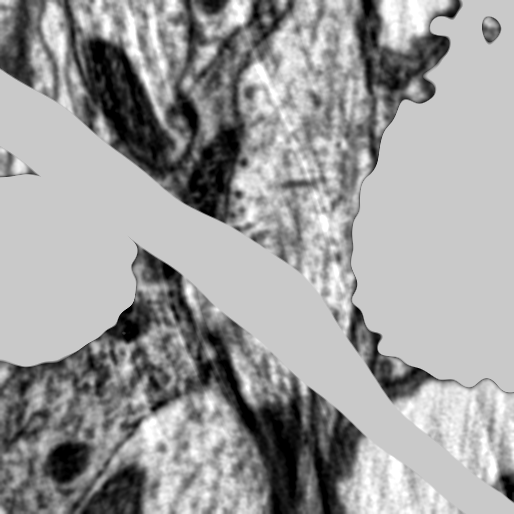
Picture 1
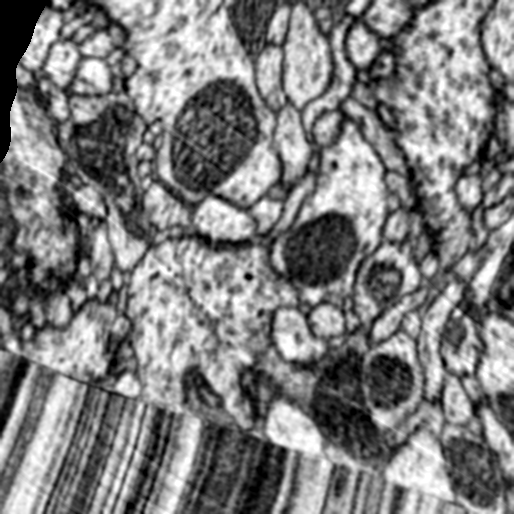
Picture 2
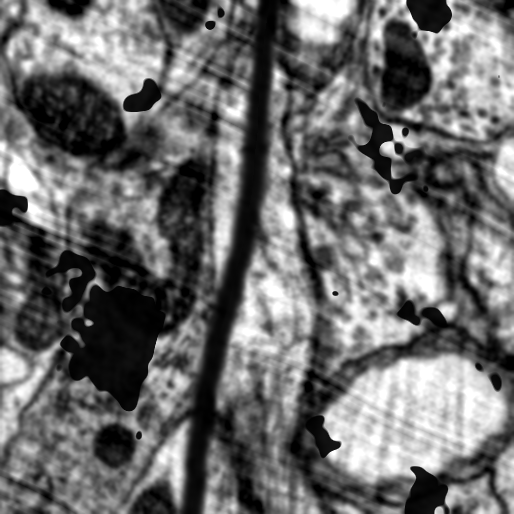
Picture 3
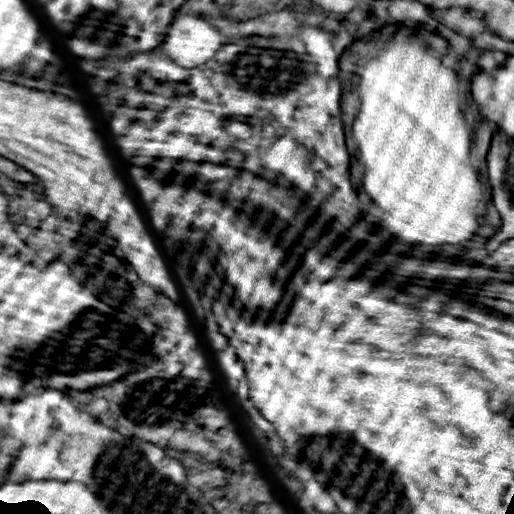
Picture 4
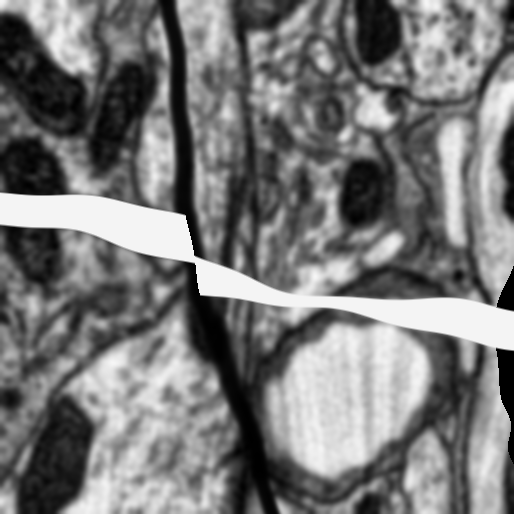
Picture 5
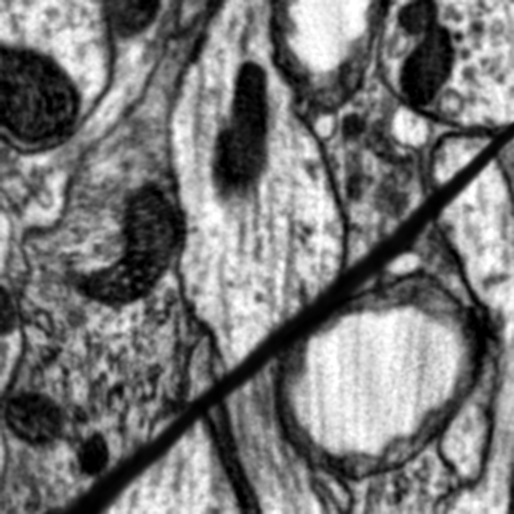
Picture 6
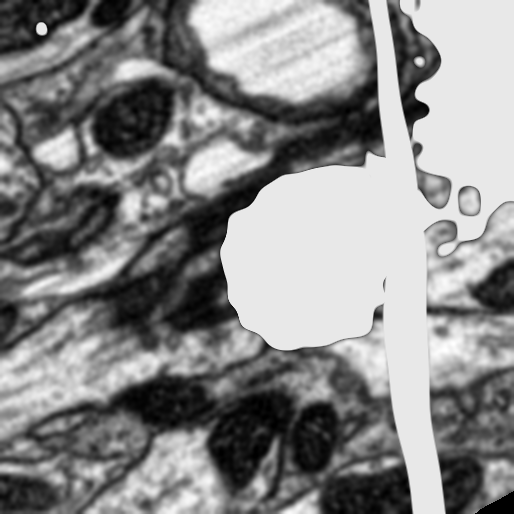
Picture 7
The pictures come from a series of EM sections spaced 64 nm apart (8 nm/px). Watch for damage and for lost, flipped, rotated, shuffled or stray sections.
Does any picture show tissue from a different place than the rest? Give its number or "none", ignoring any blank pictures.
2

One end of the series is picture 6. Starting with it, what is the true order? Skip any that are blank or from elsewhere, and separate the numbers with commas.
6, 3, 1, 5, 4, 7

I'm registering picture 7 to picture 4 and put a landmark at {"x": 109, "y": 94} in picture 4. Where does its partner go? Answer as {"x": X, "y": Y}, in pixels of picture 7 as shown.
{"x": 61, "y": 242}

